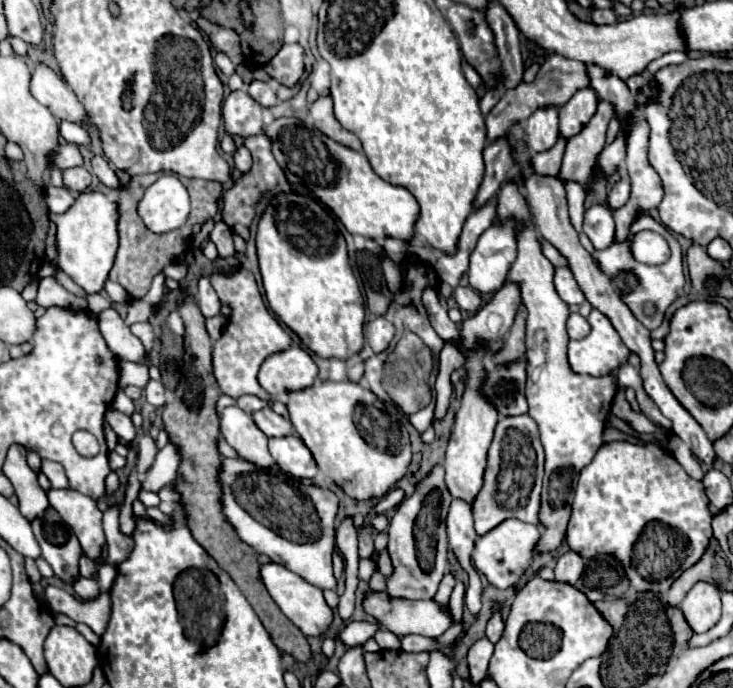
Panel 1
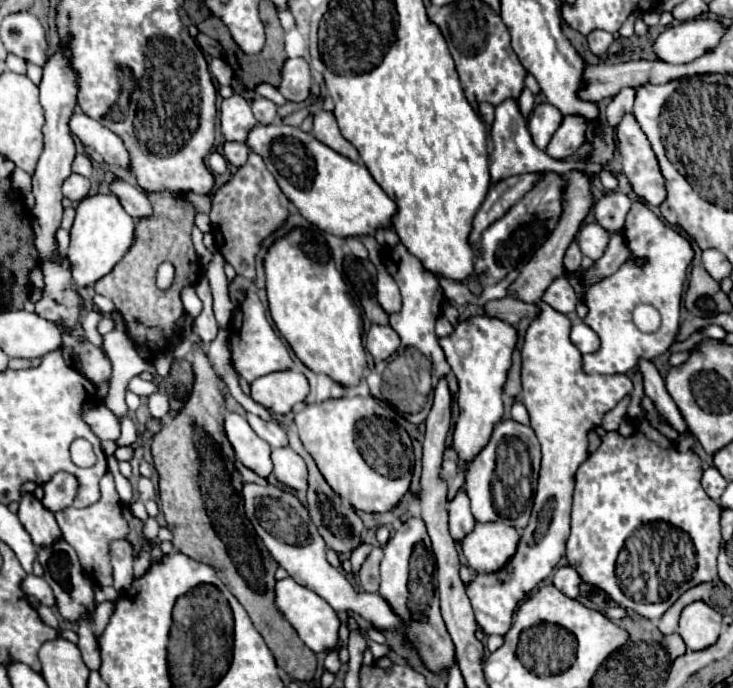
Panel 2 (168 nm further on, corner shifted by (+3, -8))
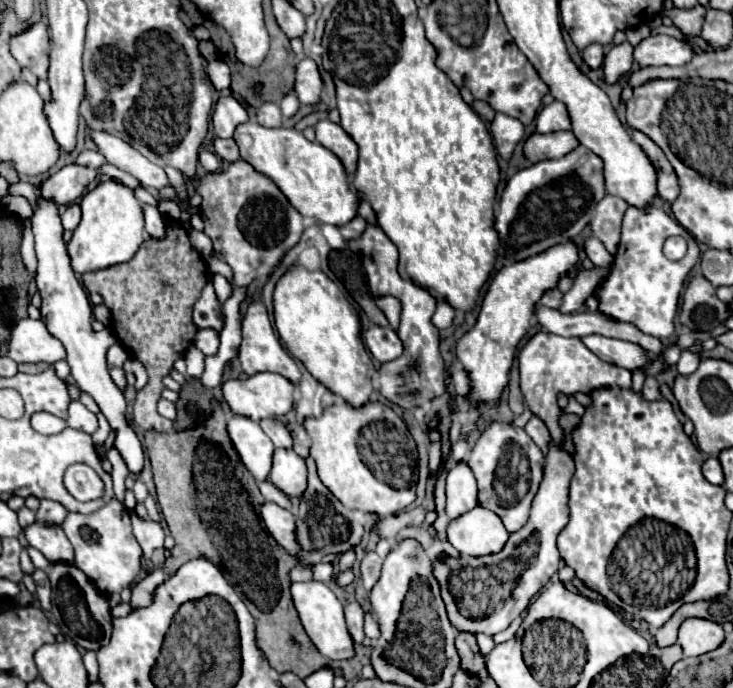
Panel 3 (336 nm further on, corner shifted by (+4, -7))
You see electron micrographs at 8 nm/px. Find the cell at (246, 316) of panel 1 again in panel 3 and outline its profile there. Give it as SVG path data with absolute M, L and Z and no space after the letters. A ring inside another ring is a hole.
M251 302L247 308L247 314L243 318L243 342L239 346L239 362L243 372L247 372L249 376L259 374L259 372L277 372L281 376L285 376L287 380L291 380L293 384L299 382L301 372L295 364L295 360L287 354L287 350L281 346L281 340L277 338L267 308L261 302Z

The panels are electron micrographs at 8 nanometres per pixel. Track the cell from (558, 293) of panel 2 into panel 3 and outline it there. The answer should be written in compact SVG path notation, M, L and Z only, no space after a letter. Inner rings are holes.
M551 288L549 292L545 292L543 296L541 296L541 304L543 306L547 306L547 308L559 308L561 306L561 300L563 300L563 294L559 292L559 288Z

